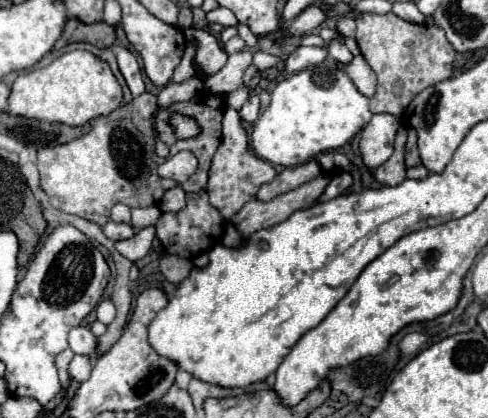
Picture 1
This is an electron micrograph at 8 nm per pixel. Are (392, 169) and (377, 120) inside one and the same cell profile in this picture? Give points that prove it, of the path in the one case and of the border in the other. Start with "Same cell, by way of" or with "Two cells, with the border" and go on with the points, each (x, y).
Two cells, with the border (375, 170), (375, 168), (386, 163), (392, 156), (396, 135), (405, 124)

